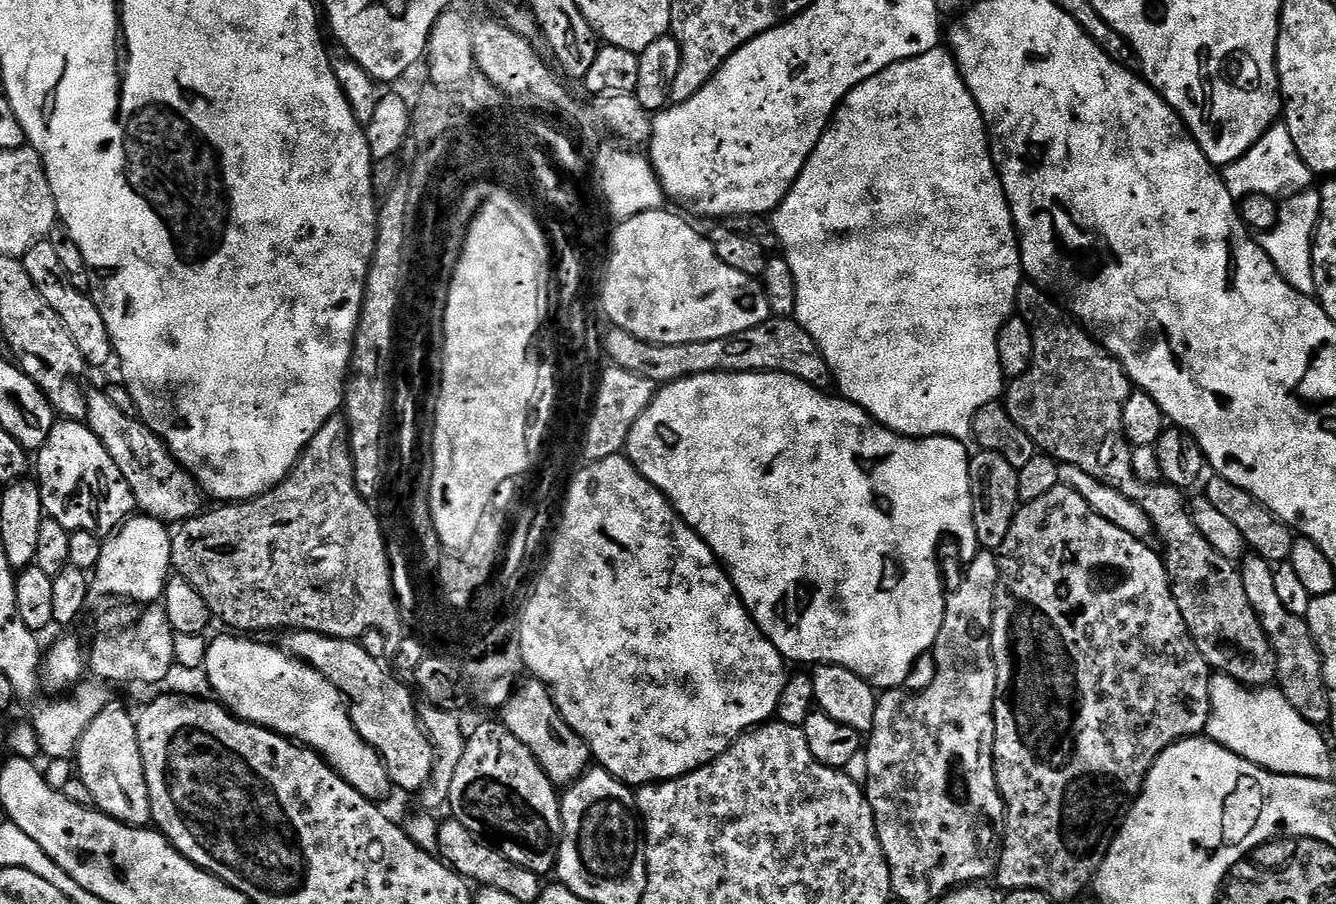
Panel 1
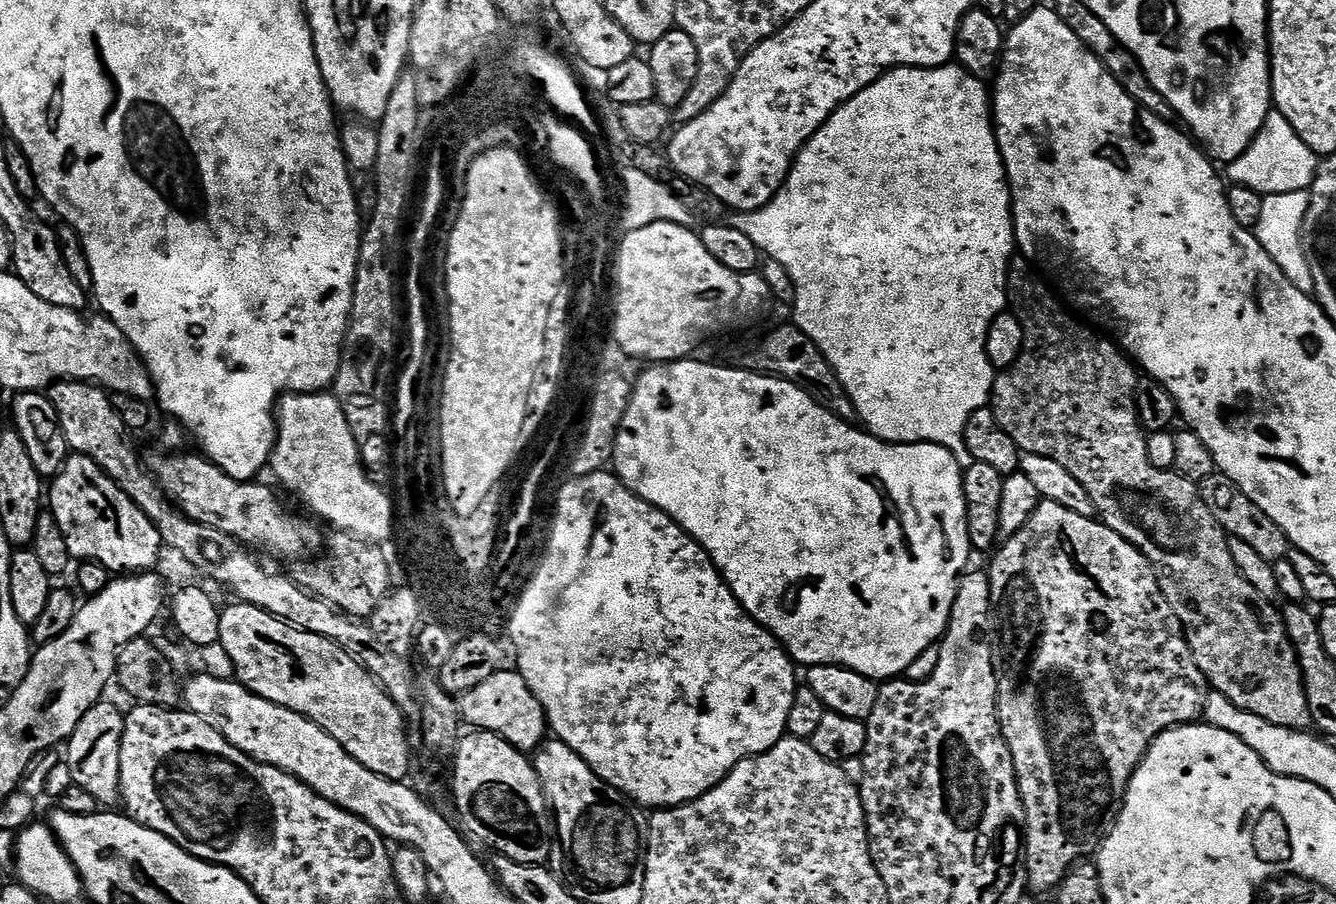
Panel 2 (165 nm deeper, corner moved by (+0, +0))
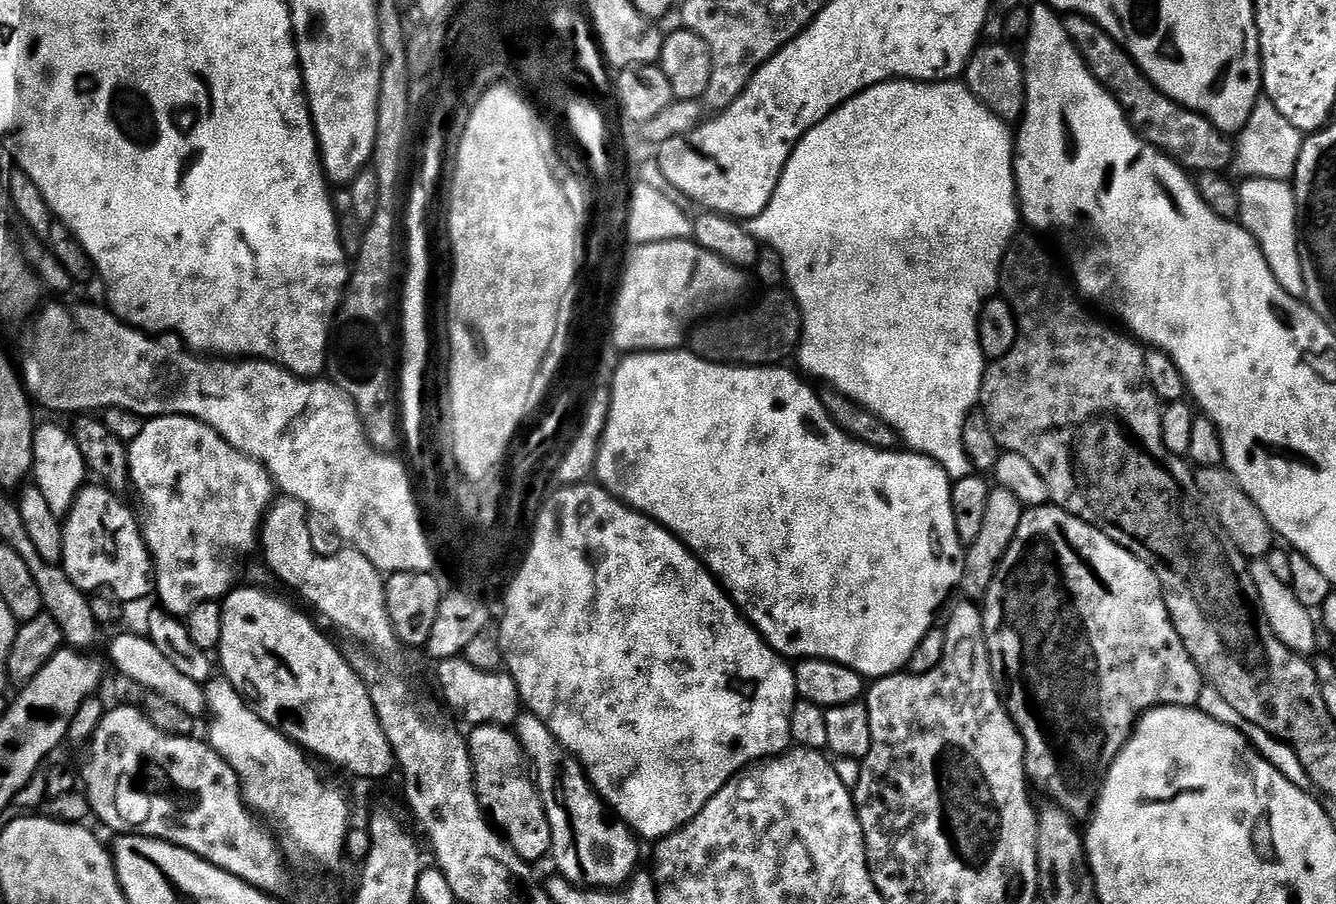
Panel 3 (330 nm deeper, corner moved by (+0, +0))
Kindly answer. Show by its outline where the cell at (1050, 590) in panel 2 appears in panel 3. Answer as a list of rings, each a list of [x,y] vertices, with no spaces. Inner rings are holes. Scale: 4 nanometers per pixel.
[[[1055,506],[1029,508],[1024,513],[1018,526],[1018,534],[1014,534],[1014,542],[1006,550],[998,570],[994,574],[994,582],[990,582],[990,590],[986,590],[982,601],[984,613],[984,637],[992,663],[992,674],[996,677],[996,686],[1004,700],[1010,718],[1018,726],[1024,743],[1024,771],[1029,781],[1036,784],[1048,795],[1047,799],[1060,808],[1064,808],[1073,818],[1087,817],[1091,813],[1100,785],[1108,775],[1108,767],[1116,760],[1121,748],[1128,745],[1132,731],[1140,723],[1141,716],[1151,708],[1178,706],[1191,708],[1199,705],[1200,695],[1206,686],[1203,674],[1198,670],[1194,658],[1186,650],[1178,630],[1172,625],[1168,607],[1164,601],[1166,593],[1159,578],[1130,550],[1118,546],[1102,530],[1082,522],[1074,514]]]

